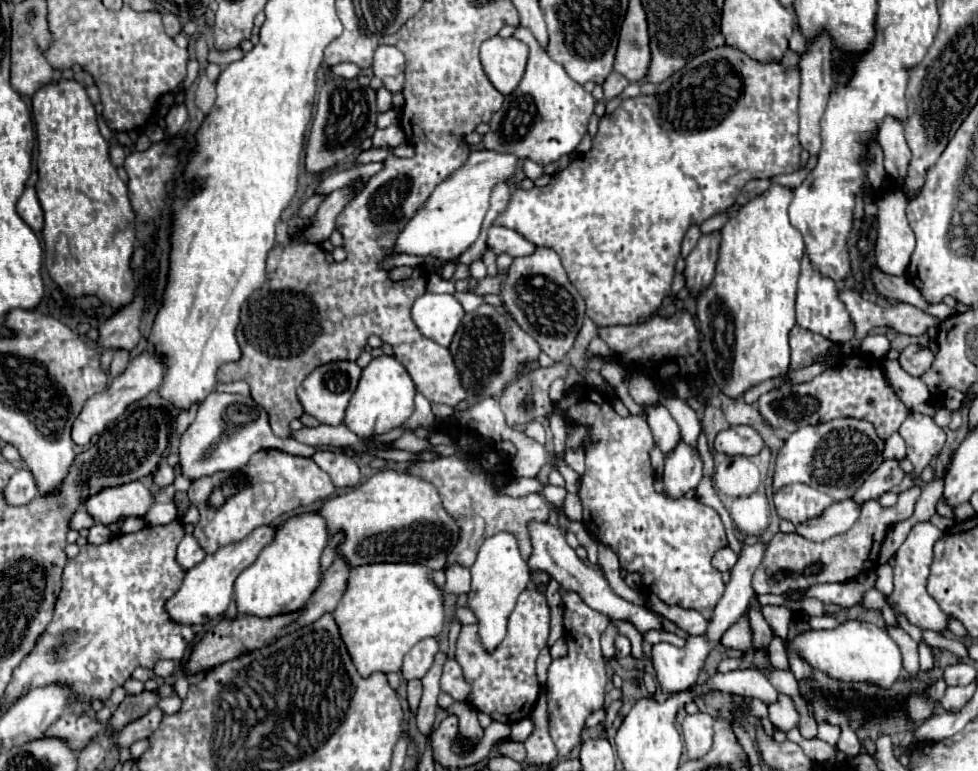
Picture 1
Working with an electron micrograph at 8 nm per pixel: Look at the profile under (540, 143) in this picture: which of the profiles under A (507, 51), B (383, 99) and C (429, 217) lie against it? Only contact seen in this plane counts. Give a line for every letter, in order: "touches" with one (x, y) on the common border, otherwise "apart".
A: touches (525, 65)
B: apart
C: touches (502, 151)

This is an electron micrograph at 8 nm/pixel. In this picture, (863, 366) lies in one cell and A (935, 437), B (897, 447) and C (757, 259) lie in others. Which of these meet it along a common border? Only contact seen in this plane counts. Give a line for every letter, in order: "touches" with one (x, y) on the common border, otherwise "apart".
A: touches (903, 421)
B: touches (890, 435)
C: touches (789, 349)

